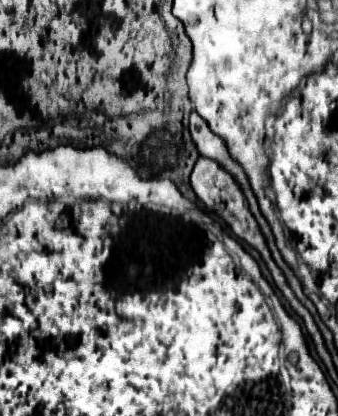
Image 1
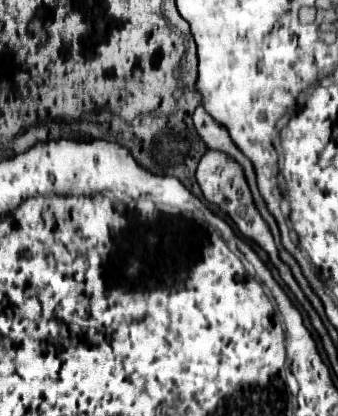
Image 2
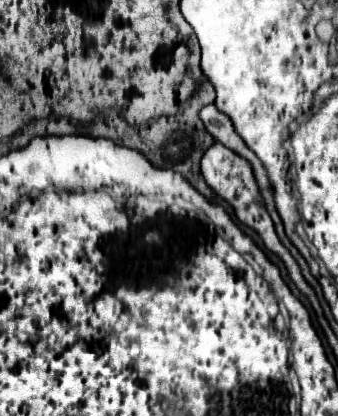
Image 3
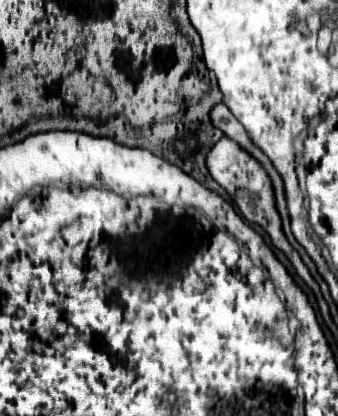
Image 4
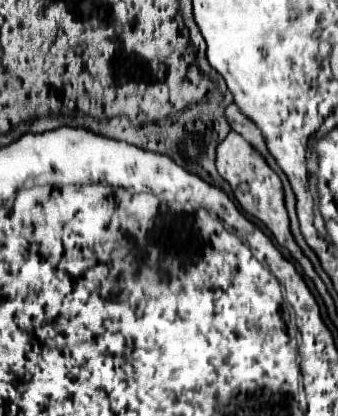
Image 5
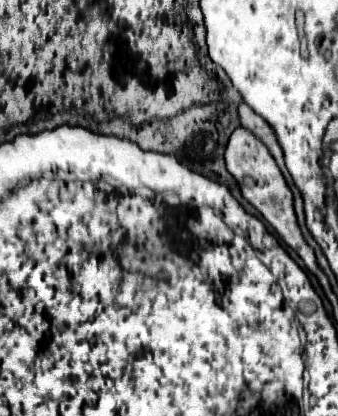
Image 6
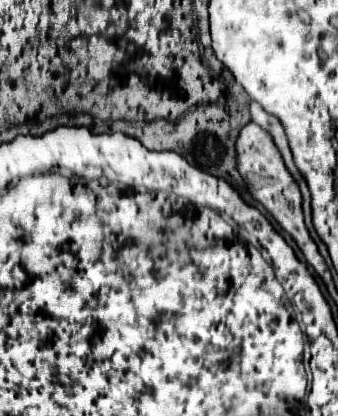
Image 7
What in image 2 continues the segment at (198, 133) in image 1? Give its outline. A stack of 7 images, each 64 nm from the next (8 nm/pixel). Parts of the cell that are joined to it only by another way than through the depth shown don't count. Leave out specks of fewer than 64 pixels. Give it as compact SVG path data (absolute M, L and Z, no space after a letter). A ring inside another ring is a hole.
M198 106L196 112L194 112L194 124L196 124L196 130L200 132L202 140L208 144L208 148L216 148L216 150L224 150L228 152L232 158L236 158L236 162L240 162L244 166L244 172L246 174L254 174L254 166L252 162L240 152L240 148L232 142L228 130L220 124L216 124L216 120L212 120L212 116L202 108Z

